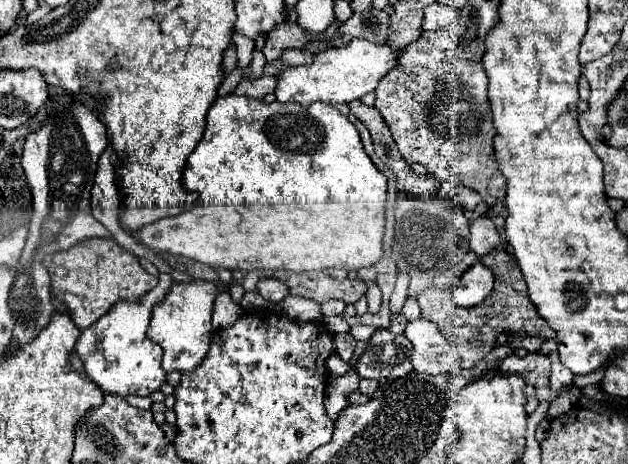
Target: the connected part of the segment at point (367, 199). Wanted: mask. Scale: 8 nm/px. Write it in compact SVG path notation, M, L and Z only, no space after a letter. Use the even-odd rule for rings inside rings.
M229 93L225 97L219 97L213 103L211 109L211 139L201 139L195 151L189 155L183 177L183 187L189 193L199 193L197 203L211 203L211 205L197 205L187 211L187 215L177 215L173 219L161 219L157 223L145 225L133 233L135 239L139 239L143 245L153 249L155 253L173 253L183 255L187 259L205 263L213 269L261 269L261 271L277 271L277 269L289 269L295 273L307 273L301 271L323 271L329 267L341 267L345 271L357 271L361 267L369 267L377 263L383 255L383 225L385 225L385 191L387 191L387 177L373 165L369 155L365 153L359 133L355 125L341 115L333 105L329 103L313 103L309 109L299 107L297 103L265 103L263 99L251 99L251 97L239 97L235 93Z

